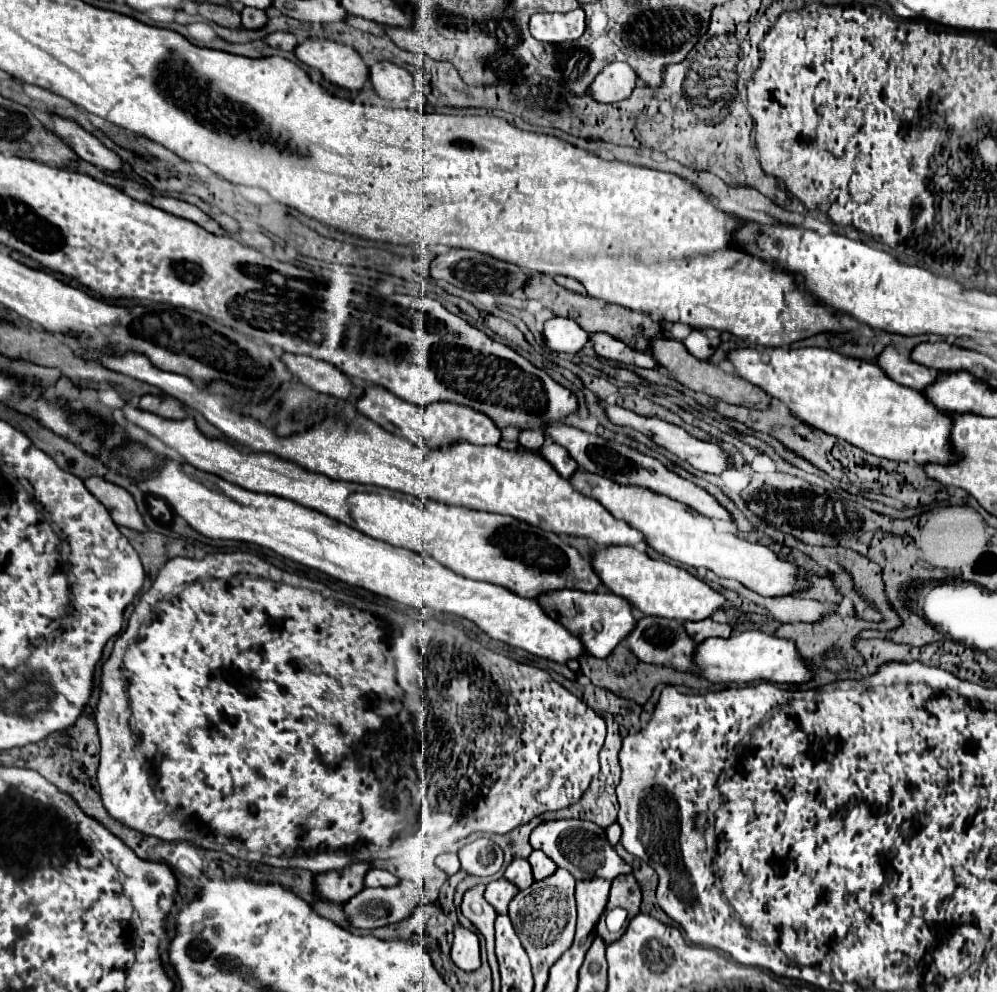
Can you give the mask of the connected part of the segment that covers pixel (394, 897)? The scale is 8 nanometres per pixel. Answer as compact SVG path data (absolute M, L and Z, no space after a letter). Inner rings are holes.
M400 881L388 889L362 889L344 905L344 911L354 927L374 929L406 919L420 903L422 887L412 881Z

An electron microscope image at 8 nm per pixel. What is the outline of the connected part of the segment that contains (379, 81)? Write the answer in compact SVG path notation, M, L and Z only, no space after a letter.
M388 61L370 67L370 81L374 91L386 101L406 101L416 91L414 77L406 69Z

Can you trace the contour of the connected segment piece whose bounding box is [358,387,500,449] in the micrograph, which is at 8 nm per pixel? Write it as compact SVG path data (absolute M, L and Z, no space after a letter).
M366 387L366 395L358 399L358 411L366 415L370 421L378 423L388 433L398 435L400 439L406 439L418 447L442 449L458 441L468 441L474 445L498 445L500 443L500 431L498 427L494 427L494 421L490 417L470 407L462 407L458 403L432 403L432 405L420 407L414 403L406 403L404 399L398 399L396 395L390 395L390 391L386 389Z

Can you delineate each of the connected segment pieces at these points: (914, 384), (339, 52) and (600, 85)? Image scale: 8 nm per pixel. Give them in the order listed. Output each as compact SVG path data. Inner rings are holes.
M894 347L884 349L884 353L878 357L878 365L890 375L890 379L918 391L924 391L926 387L930 387L930 383L938 379L938 371L914 363L910 355L898 353Z
M308 39L296 47L296 57L316 69L326 81L348 91L360 91L368 79L368 69L362 57L346 45L334 41Z
M614 61L598 73L598 77L590 87L590 93L600 103L622 101L632 93L632 89L636 87L636 81L638 77L628 63Z

